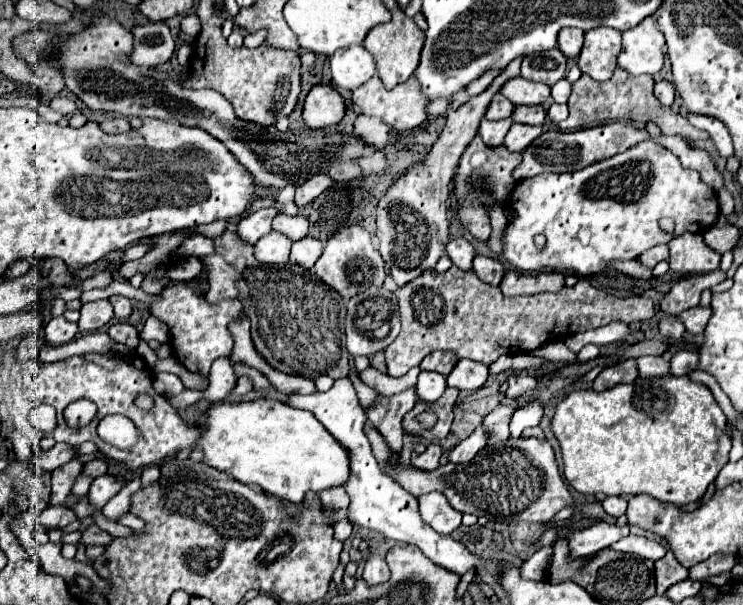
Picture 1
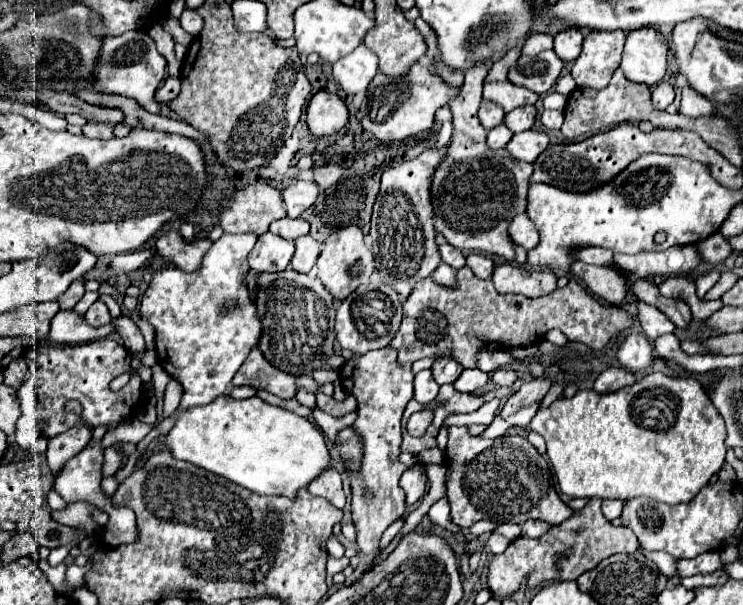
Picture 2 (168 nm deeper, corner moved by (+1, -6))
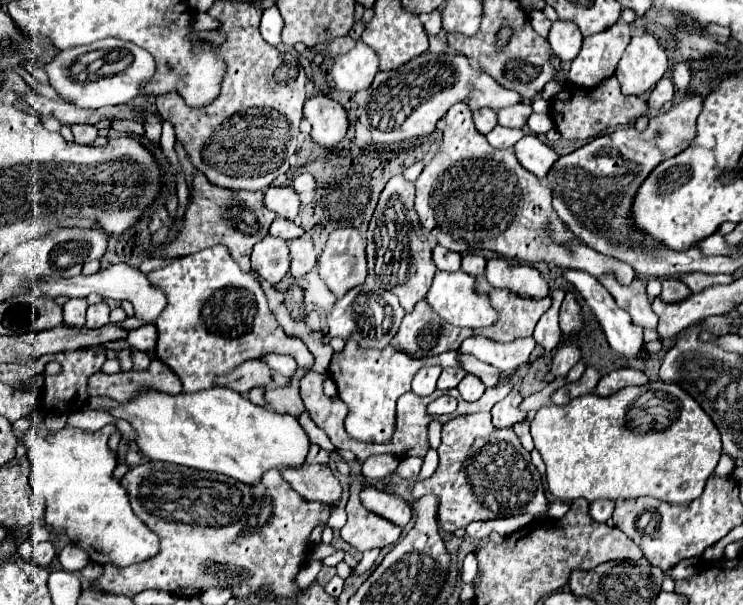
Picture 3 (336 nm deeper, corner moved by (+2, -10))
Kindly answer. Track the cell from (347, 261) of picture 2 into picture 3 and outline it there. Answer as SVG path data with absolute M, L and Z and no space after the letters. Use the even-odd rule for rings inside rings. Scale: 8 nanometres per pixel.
M356 228L334 230L318 258L318 268L328 290L342 298L348 290L364 284L368 276L366 240Z

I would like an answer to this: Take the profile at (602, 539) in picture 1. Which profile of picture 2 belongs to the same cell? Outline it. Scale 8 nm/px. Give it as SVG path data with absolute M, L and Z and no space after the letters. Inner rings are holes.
M655 551L652 552L652 556L645 556L649 558L649 560L653 560L655 564L657 564L657 568L659 568L659 572L664 576L671 578L674 576L678 576L678 571L676 567L676 559L671 555L667 554L663 551Z

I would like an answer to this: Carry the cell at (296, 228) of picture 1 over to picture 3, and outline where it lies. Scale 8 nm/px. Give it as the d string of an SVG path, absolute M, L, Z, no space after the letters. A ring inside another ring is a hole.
M276 218L270 226L270 234L276 236L276 238L282 238L282 240L296 240L304 234L304 230L300 226L296 226L294 222L290 220L284 220L284 218Z

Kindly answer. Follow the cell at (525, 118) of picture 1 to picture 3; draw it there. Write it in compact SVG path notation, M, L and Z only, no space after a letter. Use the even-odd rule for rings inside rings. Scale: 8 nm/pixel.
M520 102L520 104L514 104L514 106L500 110L498 112L498 124L506 126L506 128L524 128L530 114L532 114L532 106Z

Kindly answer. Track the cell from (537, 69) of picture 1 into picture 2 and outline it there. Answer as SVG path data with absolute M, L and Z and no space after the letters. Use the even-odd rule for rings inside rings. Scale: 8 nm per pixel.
M543 50L537 56L521 56L509 70L509 82L525 86L535 94L545 94L553 88L563 68L563 60L553 50Z

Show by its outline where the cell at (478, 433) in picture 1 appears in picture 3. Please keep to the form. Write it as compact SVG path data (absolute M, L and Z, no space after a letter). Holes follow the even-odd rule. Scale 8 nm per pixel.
M660 380L644 386L628 386L608 398L588 394L570 400L566 406L544 406L536 412L530 432L546 464L548 490L564 502L576 498L594 502L652 496L668 504L688 504L702 494L722 454L718 428L702 406L688 392L680 390L678 384Z

